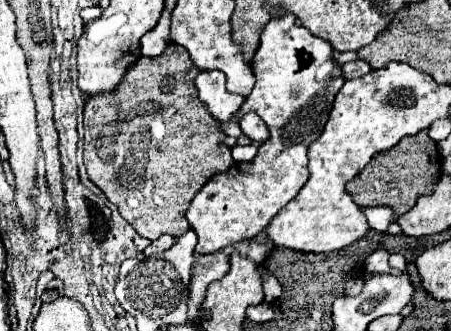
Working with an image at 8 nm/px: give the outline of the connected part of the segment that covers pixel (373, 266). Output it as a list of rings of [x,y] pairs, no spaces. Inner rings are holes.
[[[373,251],[367,259],[365,259],[365,269],[372,273],[393,273],[399,275],[400,271],[390,267],[388,263],[389,251]]]

